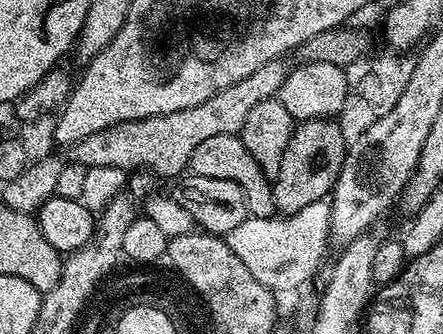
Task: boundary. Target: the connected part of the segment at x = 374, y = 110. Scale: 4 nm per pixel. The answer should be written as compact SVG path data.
M386 52L376 56L361 58L345 67L347 71L347 100L345 108L337 115L337 121L347 144L356 142L381 116L388 112L401 100L401 92L405 92L405 84L409 84L409 76L413 76L415 58L407 52Z

